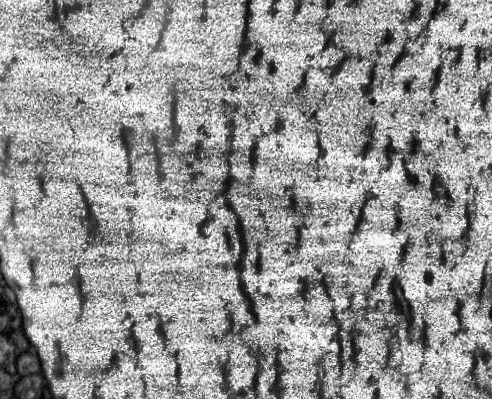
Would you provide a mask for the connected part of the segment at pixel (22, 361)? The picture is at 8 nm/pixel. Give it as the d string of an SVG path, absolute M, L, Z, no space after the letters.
M21 353L17 359L17 373L19 375L33 375L41 371L39 357L35 353Z

